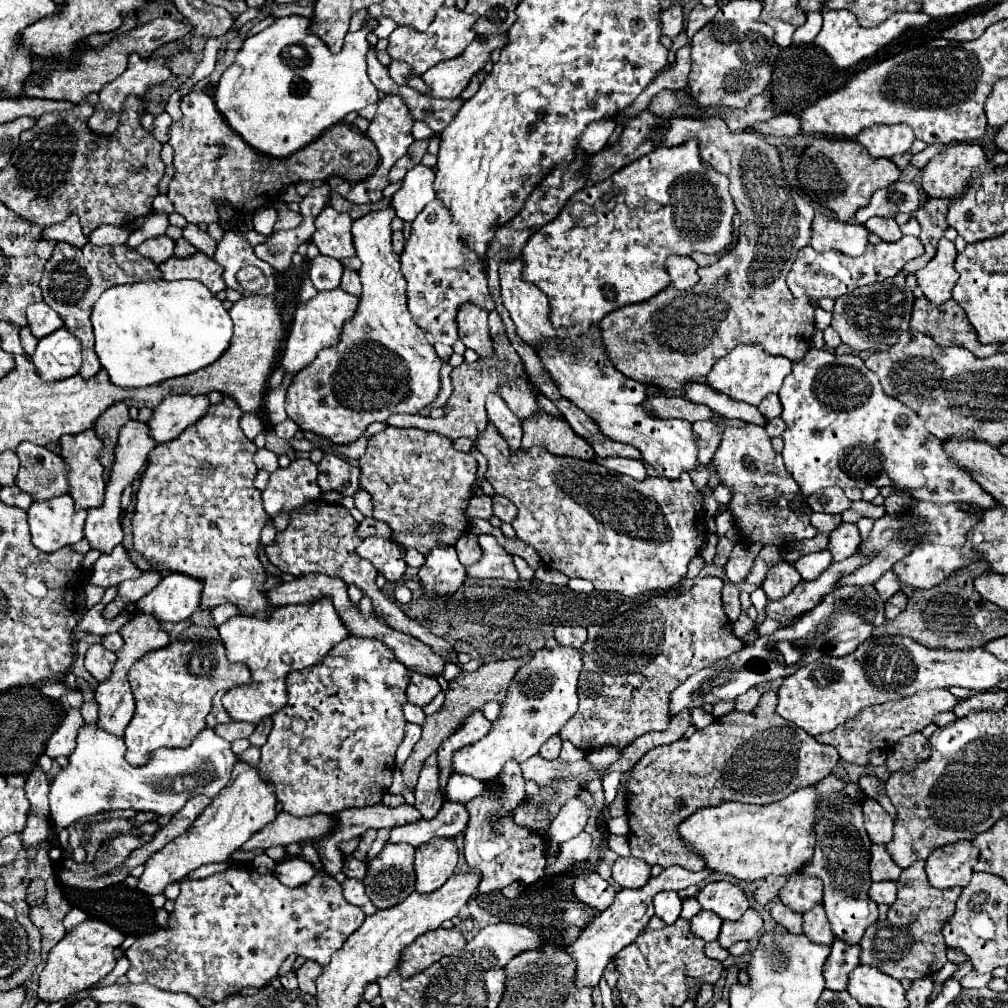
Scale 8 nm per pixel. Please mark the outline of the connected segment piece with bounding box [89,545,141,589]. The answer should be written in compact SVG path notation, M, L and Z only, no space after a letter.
M119 545L117 549L113 549L113 553L101 555L97 559L97 563L93 565L93 569L89 573L89 583L107 589L107 587L119 585L121 581L137 579L139 575L141 575L141 571L131 563L123 545Z

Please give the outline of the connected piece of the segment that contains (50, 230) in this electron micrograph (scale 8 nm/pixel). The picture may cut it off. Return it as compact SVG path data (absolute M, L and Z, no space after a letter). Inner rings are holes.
M77 215L67 217L63 223L45 227L45 229L43 229L43 237L45 237L45 239L53 239L53 241L65 241L65 243L75 245L75 247L83 247L83 245L89 243L89 239L87 239L87 237L83 235L83 231L81 231L79 217L77 217Z

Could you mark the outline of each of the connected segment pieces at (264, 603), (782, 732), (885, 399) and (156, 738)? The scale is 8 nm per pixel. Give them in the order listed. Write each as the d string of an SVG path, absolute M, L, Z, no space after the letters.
M225 397L219 405L211 405L205 417L187 427L177 439L157 445L149 453L149 465L137 491L137 505L131 523L135 551L139 551L155 569L177 571L197 577L203 583L201 609L211 611L221 603L233 603L243 615L255 615L277 609L269 603L267 591L263 589L267 571L259 561L259 535L271 517L265 513L261 491L253 483L257 473L253 455L257 447L239 427L241 413L239 405Z
M765 691L751 713L733 709L715 719L709 727L695 731L689 739L661 745L641 757L627 787L631 855L651 865L679 865L689 871L701 871L701 857L687 851L677 837L677 825L689 817L693 809L719 805L721 801L757 805L781 801L789 793L821 781L831 773L837 761L837 749L819 743L777 715L777 693Z
M811 347L801 361L793 363L793 371L789 377L785 377L779 399L783 405L781 417L787 423L787 429L783 431L785 449L781 455L787 471L799 483L803 497L831 485L839 485L841 489L861 489L863 483L873 483L877 487L893 485L901 491L917 489L917 494L910 494L917 501L965 503L983 511L997 507L997 501L985 493L971 473L961 469L957 461L953 461L953 457L943 449L943 441L925 429L925 421L921 421L921 417L917 417L917 413L913 413L909 407L889 397L883 391L877 375L867 369L865 361L857 355L837 355Z
M175 641L141 657L129 671L129 683L137 709L125 731L125 759L133 765L143 765L151 753L161 747L189 747L205 729L205 717L211 711L213 695L221 689L229 691L251 683L251 673L245 665L227 661L221 641Z

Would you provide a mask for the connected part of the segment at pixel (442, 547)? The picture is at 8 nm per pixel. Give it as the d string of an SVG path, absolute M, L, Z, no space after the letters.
M439 543L427 555L425 565L419 569L419 577L427 593L455 593L465 581L465 567L459 563L453 545Z

